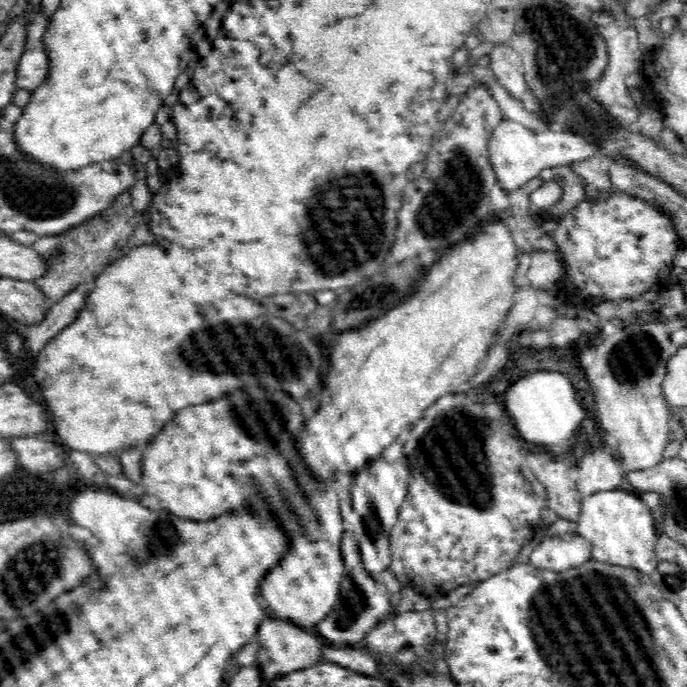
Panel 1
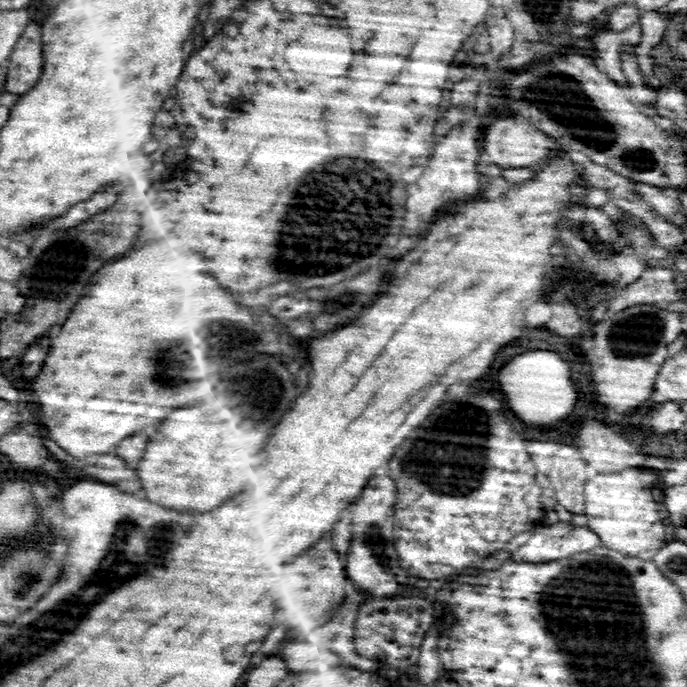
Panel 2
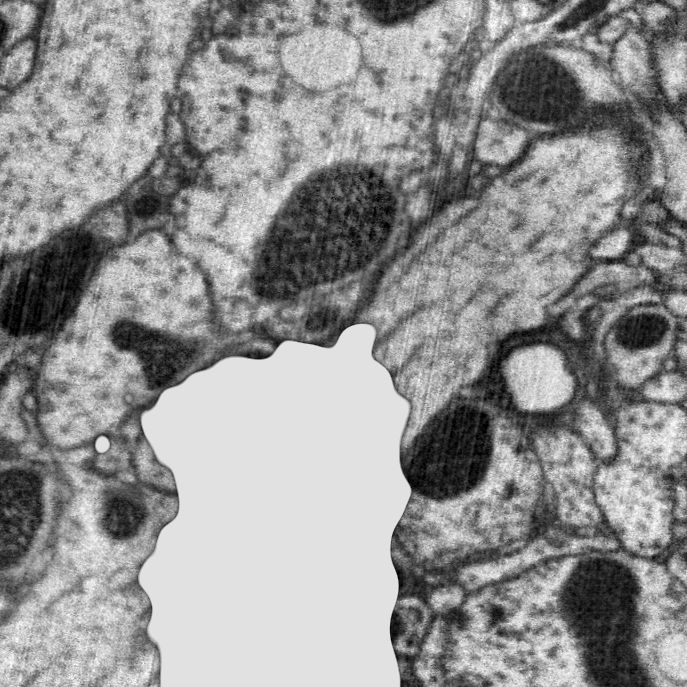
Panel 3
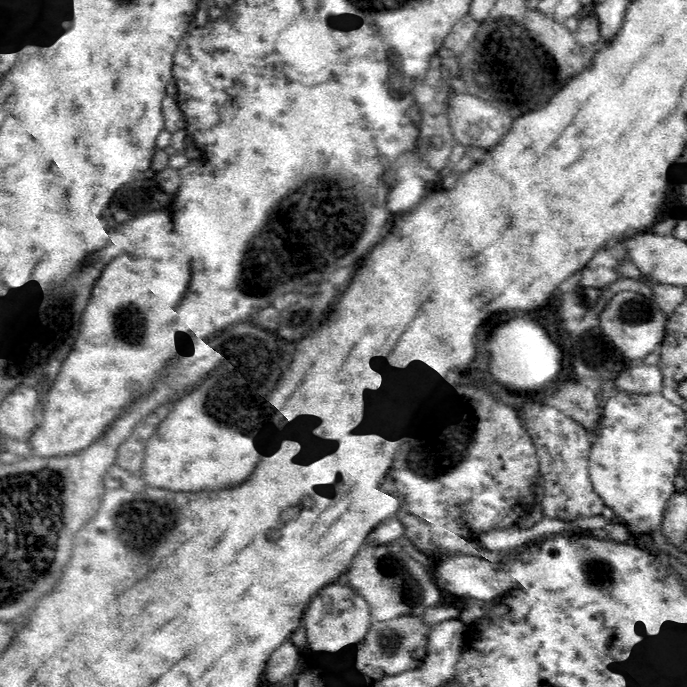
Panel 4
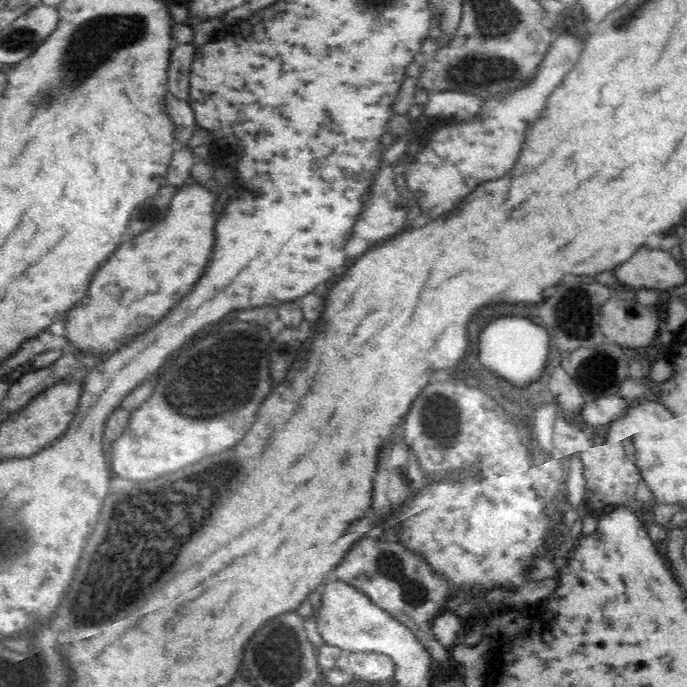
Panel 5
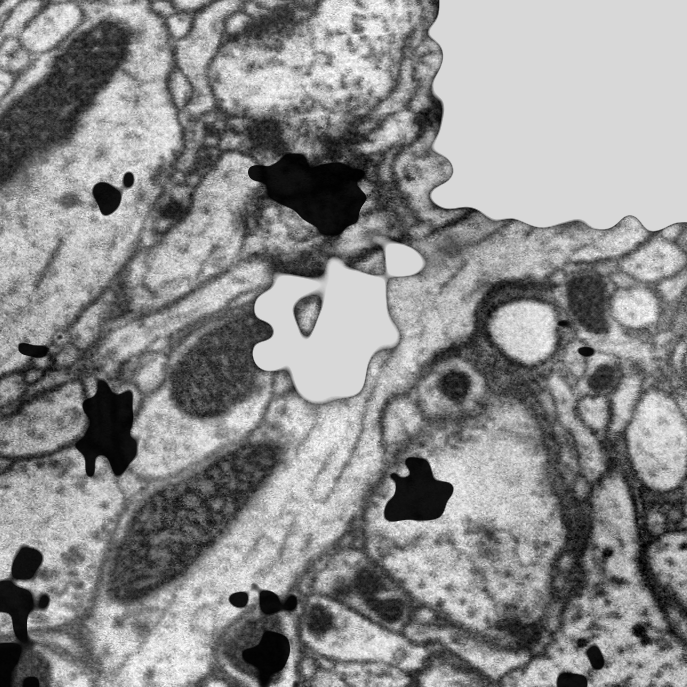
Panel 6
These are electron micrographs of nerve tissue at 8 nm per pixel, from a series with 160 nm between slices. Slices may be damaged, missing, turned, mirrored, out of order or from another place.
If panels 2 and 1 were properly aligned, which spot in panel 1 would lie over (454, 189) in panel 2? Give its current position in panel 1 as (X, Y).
(456, 195)

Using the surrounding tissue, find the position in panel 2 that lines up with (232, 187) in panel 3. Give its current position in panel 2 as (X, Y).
(230, 181)

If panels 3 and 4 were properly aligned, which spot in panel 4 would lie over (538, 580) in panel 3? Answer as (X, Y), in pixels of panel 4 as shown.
(527, 570)

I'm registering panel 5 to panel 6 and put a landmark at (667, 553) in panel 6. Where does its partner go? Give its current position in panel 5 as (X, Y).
(680, 548)

